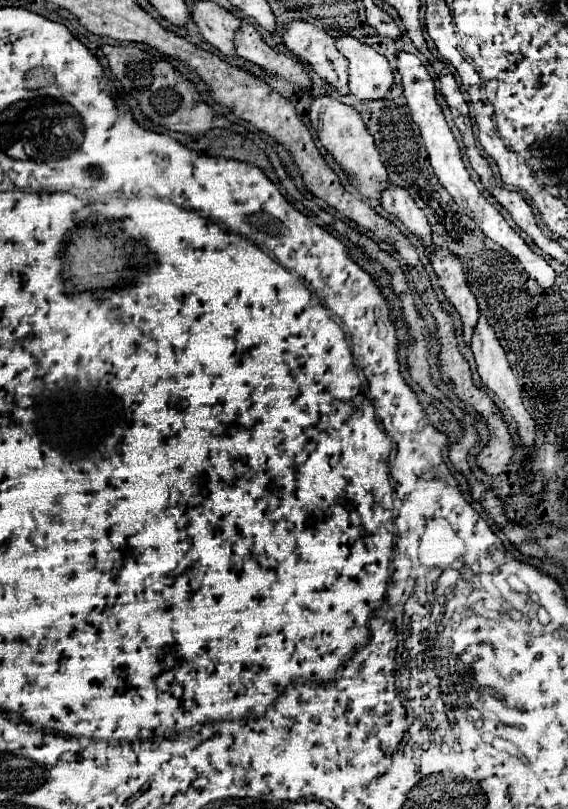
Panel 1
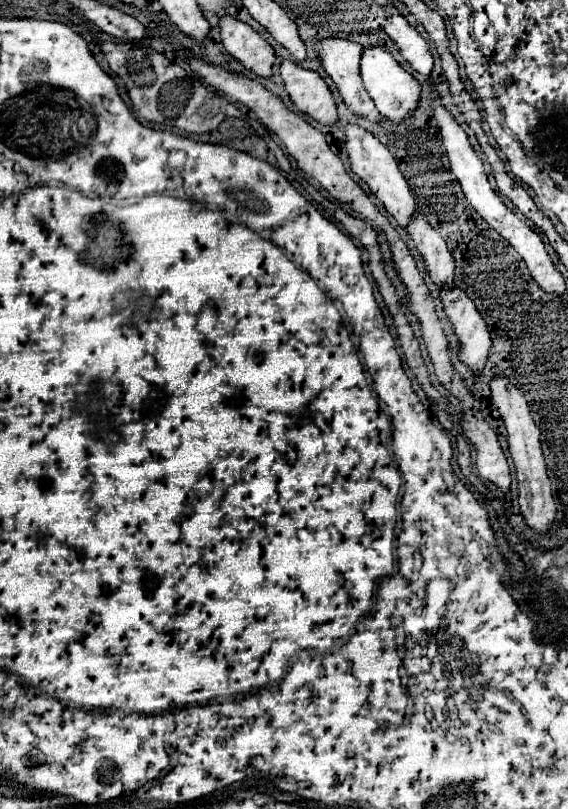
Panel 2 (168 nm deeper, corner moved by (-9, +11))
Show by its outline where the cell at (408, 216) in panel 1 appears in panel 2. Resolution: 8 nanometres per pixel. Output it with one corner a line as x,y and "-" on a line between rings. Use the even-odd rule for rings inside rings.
415,212
413,222
409,224
409,236
413,238
419,256
423,258
427,276
435,282
435,286
439,290
443,290
445,286
453,286
453,256
447,250
445,240
441,238
439,230
435,230
425,216
421,216
419,212

